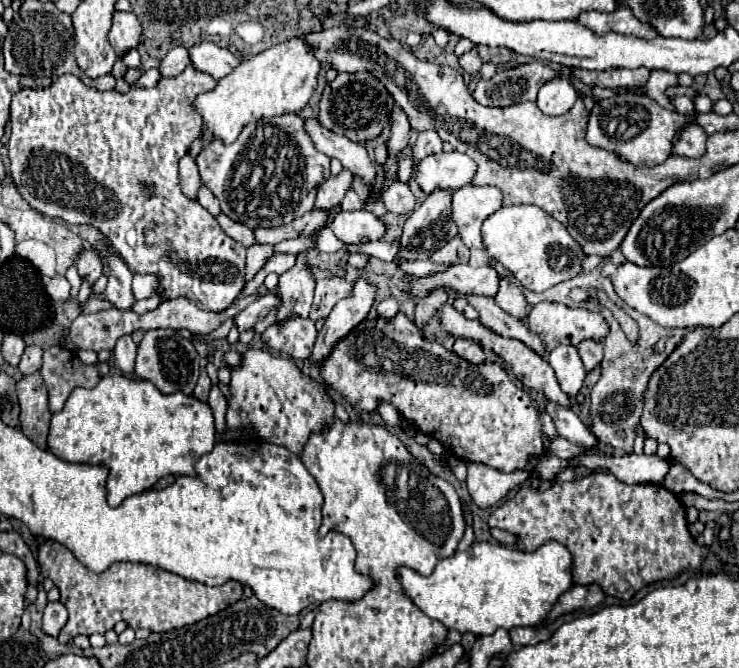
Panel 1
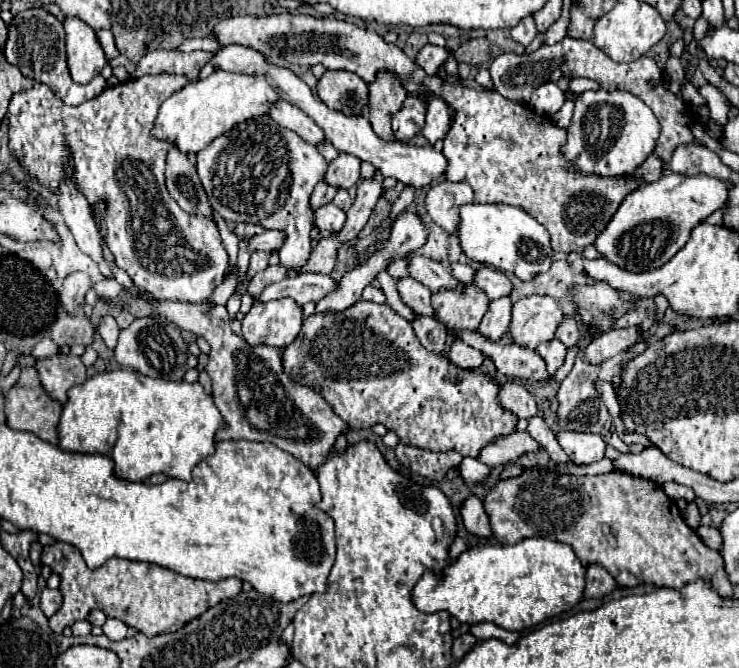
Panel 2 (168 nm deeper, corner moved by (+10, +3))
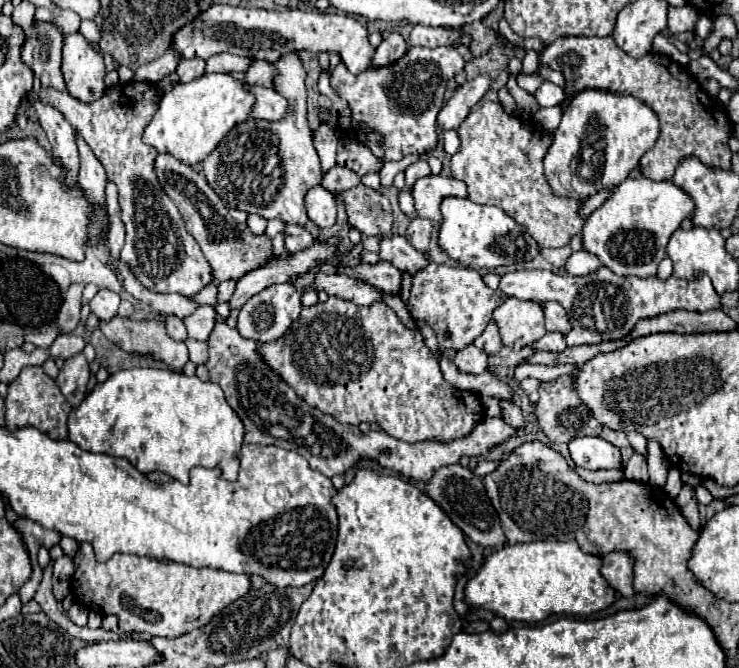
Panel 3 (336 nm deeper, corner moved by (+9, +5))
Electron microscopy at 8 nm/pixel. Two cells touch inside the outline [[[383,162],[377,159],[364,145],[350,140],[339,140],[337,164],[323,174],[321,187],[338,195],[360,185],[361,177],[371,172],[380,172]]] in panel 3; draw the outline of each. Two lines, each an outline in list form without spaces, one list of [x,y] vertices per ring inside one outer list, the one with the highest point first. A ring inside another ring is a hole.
[[[345,139],[339,140],[337,145],[337,165],[364,177],[367,173],[380,172],[383,162],[364,145]]]
[[[337,164],[333,169],[323,174],[321,187],[330,191],[330,193],[338,195],[343,191],[348,191],[352,187],[360,185],[361,177],[358,177],[354,171],[346,167],[339,167]]]

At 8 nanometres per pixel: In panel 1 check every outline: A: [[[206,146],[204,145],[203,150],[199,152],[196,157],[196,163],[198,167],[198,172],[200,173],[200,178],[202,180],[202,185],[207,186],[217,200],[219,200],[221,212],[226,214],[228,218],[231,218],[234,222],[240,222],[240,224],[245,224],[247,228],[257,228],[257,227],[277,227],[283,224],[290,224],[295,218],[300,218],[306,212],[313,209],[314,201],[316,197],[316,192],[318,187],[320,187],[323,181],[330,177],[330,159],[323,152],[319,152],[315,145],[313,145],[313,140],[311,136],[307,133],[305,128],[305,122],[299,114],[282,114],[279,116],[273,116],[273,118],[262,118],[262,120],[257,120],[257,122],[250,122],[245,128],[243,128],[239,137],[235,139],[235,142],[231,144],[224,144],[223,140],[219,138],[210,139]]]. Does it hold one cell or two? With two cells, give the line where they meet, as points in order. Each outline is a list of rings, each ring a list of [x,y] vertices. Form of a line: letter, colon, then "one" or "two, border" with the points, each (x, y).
A: one

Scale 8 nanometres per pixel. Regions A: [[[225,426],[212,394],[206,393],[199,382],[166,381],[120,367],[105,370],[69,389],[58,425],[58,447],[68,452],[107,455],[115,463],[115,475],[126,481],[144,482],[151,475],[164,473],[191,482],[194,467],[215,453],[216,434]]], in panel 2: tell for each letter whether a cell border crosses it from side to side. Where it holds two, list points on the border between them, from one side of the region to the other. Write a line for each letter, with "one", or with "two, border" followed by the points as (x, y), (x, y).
A: one

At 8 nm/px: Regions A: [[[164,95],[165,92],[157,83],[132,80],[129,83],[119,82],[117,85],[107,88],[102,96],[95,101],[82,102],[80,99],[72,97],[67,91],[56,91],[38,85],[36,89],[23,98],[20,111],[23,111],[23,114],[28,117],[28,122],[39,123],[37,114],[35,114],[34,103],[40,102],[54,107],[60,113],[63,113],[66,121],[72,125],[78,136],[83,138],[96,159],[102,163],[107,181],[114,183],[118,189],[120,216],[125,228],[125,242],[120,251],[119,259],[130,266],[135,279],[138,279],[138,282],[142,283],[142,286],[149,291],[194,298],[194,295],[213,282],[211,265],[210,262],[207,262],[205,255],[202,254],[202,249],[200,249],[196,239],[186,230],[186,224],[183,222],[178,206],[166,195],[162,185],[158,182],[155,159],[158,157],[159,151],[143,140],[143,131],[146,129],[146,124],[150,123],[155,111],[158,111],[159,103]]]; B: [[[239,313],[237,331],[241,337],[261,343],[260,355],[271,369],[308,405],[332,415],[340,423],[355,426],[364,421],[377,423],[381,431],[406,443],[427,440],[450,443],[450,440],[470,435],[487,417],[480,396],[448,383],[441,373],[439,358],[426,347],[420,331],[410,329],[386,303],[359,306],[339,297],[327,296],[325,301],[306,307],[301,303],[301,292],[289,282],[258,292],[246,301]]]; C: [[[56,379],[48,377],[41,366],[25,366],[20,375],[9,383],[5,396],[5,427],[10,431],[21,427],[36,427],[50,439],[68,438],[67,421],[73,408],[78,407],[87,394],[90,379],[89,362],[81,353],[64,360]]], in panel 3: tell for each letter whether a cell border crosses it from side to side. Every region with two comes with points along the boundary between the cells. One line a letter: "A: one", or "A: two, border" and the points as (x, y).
A: one
B: two, border (303, 306), (300, 309), (299, 315), (279, 338), (261, 344)
C: two, border (55, 380), (54, 382), (61, 394), (72, 408)

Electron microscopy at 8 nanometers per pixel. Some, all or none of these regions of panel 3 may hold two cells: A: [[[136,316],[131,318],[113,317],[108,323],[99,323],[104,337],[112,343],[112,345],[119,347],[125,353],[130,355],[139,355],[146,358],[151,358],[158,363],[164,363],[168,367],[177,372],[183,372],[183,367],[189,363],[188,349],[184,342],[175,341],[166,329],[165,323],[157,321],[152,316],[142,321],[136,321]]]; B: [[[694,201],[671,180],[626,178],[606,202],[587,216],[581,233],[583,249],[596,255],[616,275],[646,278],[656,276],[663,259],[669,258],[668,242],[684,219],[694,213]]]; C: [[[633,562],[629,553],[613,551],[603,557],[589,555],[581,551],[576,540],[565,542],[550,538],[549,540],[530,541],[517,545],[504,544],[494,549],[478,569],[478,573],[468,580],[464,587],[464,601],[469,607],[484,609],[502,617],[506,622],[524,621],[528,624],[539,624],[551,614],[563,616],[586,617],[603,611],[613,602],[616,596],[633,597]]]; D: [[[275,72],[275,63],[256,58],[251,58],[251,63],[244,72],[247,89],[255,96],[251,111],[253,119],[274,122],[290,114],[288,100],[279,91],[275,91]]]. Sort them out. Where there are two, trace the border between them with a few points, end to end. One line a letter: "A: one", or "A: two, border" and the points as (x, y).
A: one
B: one
C: two, border (601, 558), (599, 573), (617, 594)
D: two, border (247, 85), (258, 84), (274, 88)

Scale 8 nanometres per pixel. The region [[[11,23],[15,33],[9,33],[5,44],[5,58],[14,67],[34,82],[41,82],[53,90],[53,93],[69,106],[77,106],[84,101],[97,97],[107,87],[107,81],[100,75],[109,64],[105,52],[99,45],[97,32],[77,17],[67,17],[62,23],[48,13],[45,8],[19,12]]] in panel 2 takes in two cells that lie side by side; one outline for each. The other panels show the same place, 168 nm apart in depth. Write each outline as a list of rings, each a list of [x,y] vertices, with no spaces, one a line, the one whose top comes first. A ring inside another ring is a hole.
[[[36,6],[34,9],[19,12],[14,16],[11,23],[13,31],[17,29],[17,43],[15,33],[9,33],[9,39],[5,44],[5,58],[14,67],[29,77],[34,82],[41,82],[53,90],[53,93],[69,106],[77,106],[84,101],[97,97],[107,87],[107,81],[102,75],[97,75],[93,82],[87,85],[79,85],[73,81],[69,74],[66,60],[66,33],[62,22],[48,13],[45,8]]]
[[[77,17],[65,18],[62,25],[64,25],[66,33],[66,60],[69,74],[73,81],[76,81],[79,85],[87,85],[87,83],[93,82],[93,79],[100,75],[106,65],[109,64],[105,52],[99,45],[97,32]]]

